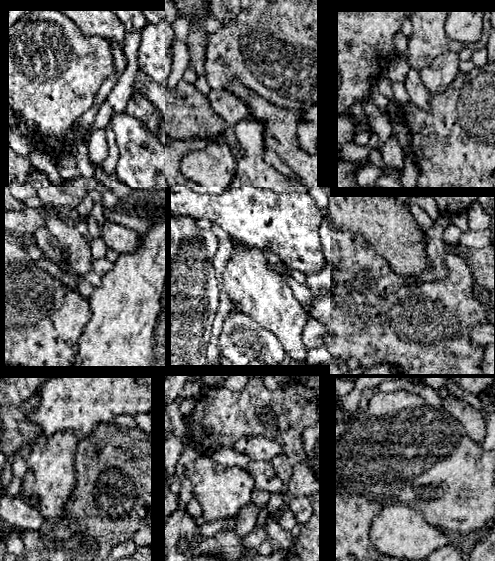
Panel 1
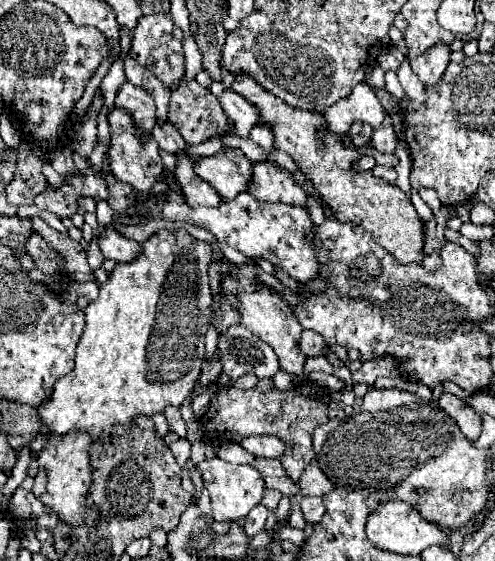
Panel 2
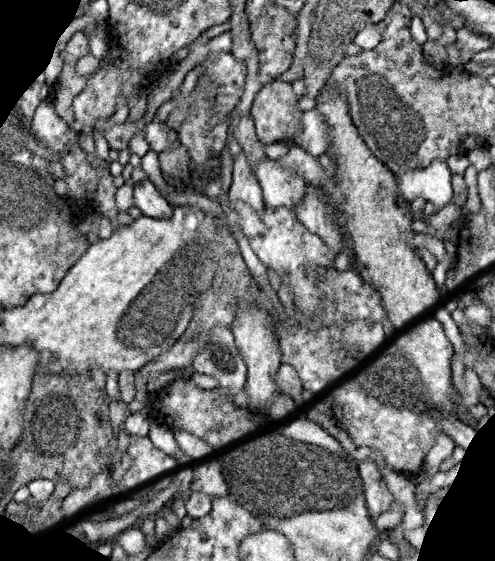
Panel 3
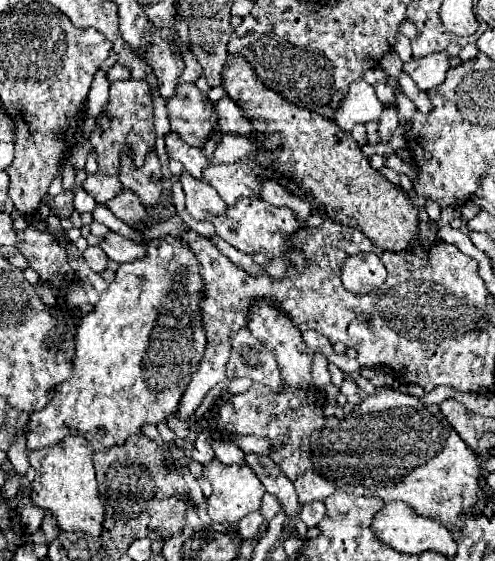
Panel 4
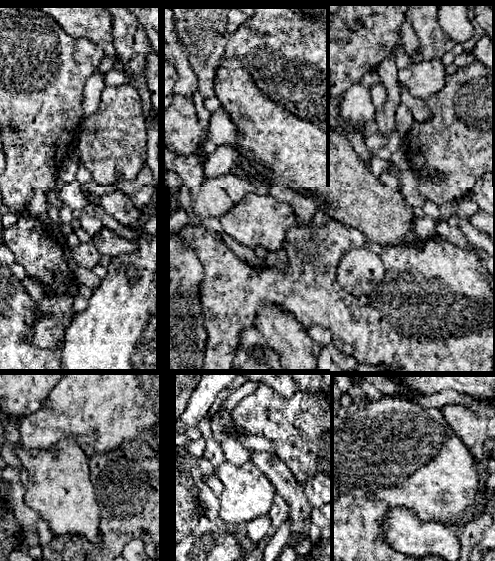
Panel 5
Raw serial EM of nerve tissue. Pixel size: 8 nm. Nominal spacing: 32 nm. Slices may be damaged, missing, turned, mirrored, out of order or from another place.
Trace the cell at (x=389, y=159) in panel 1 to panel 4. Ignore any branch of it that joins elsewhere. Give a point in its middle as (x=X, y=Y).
(x=389, y=122)

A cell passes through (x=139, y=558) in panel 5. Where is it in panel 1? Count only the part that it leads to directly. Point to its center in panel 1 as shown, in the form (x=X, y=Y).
(x=123, y=551)

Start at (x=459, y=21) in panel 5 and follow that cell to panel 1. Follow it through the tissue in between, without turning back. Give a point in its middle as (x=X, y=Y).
(x=464, y=24)

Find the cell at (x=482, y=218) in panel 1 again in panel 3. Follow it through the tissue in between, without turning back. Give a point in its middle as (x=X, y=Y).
(x=478, y=315)

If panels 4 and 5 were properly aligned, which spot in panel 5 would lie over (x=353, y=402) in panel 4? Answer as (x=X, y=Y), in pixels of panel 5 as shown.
(x=356, y=405)

